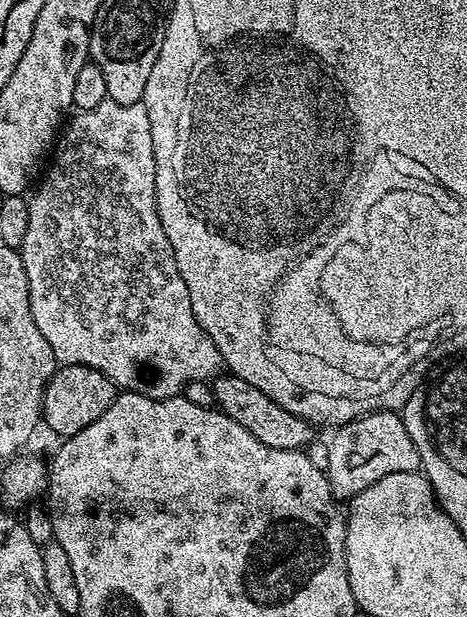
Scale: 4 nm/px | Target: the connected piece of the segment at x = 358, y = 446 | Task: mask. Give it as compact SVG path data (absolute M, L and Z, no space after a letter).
M368 412L364 417L350 421L348 425L338 426L332 433L335 434L326 442L329 451L329 467L326 474L331 493L336 499L356 497L358 493L365 491L365 487L373 487L373 483L377 483L377 479L385 479L385 475L420 472L421 455L417 455L417 443L413 443L413 439L409 439L409 431L405 431L405 423L398 412Z

